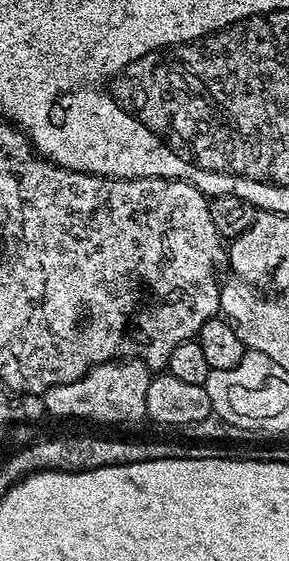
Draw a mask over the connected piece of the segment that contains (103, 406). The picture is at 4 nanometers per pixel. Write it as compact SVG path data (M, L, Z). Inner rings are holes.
M118 358L92 368L83 378L59 386L51 386L43 393L46 413L57 416L78 416L81 420L94 420L97 424L133 424L146 419L147 386L150 369L140 360Z

